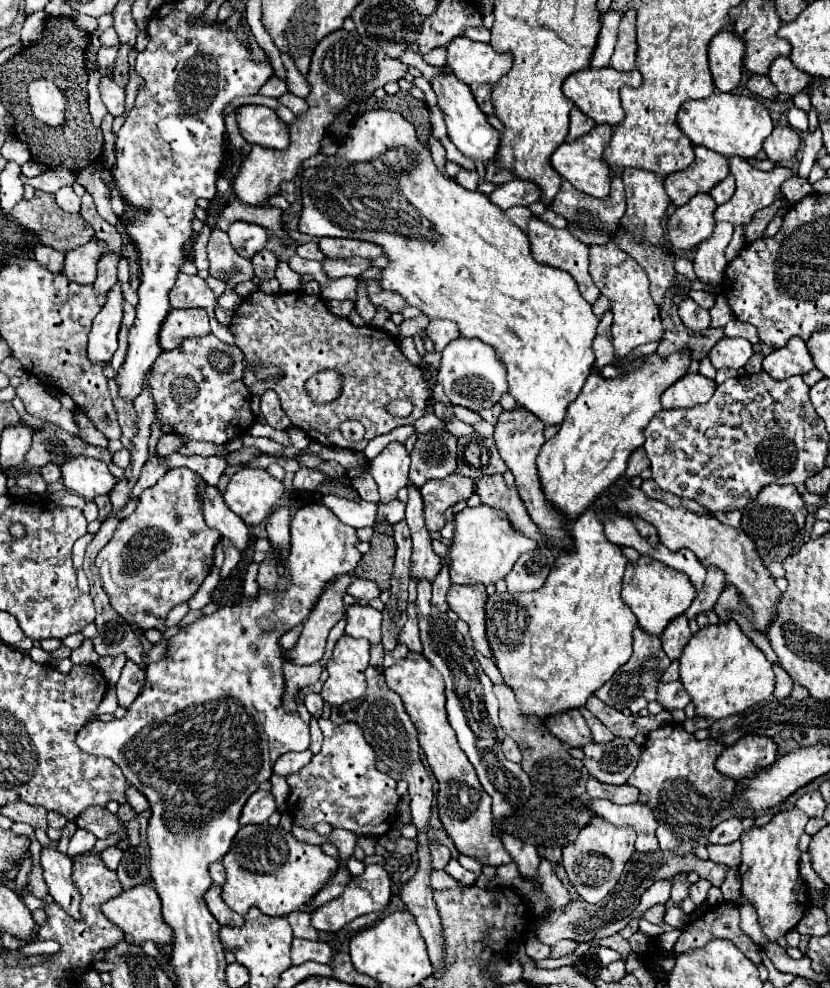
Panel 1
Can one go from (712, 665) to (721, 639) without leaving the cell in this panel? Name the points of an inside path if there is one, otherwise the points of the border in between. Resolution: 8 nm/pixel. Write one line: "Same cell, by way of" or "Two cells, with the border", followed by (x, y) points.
Same cell, by way of (714, 666)

